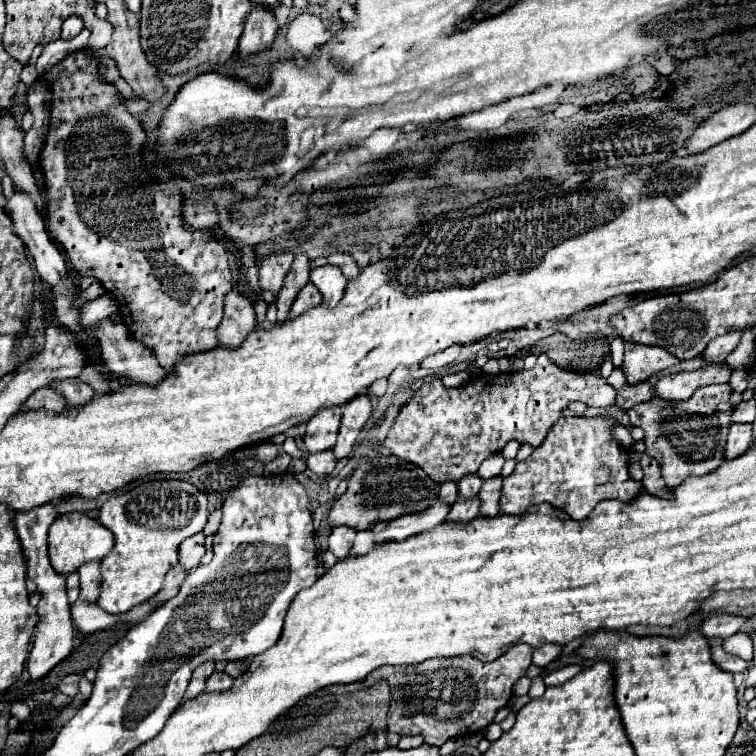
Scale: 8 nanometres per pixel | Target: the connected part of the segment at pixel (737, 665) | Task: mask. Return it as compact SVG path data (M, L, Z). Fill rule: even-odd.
M714 636L710 638L710 648L712 648L712 660L726 672L744 672L748 668L748 662L744 662L742 658L736 658L732 654L728 654L724 648L722 648L722 638Z

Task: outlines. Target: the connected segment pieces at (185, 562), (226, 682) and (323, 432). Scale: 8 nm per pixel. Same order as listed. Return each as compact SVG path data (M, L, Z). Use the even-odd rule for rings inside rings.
M202 532L192 538L186 538L180 544L178 558L180 558L180 566L184 568L186 574L190 574L200 564L202 556L204 556L204 534Z
M214 672L208 680L206 680L206 690L208 692L220 692L226 690L228 686L232 686L232 678L224 672Z
M336 406L336 408L320 410L316 416L312 416L306 422L304 446L310 454L334 448L340 428L340 418L342 418L342 408Z

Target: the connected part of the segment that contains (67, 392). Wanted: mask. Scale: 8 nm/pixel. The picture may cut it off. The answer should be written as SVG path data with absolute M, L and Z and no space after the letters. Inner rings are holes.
M72 378L68 382L56 382L56 386L52 386L52 388L66 398L66 406L70 406L70 408L84 406L86 402L92 402L96 396L88 384L76 380L76 378Z

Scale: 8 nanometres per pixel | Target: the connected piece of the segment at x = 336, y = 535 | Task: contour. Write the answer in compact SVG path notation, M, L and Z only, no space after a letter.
M336 526L336 528L332 528L332 532L328 536L328 550L338 560L344 560L348 556L348 552L352 550L354 536L356 536L356 530L352 530L348 526Z

